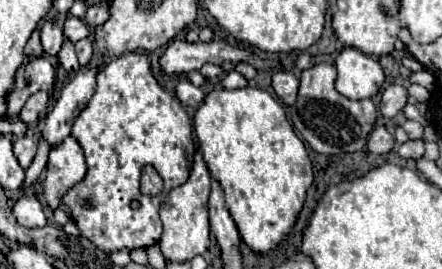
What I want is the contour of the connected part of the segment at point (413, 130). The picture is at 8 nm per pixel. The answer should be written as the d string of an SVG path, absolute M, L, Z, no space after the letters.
M406 120L406 122L402 124L402 128L406 130L406 134L408 134L410 140L422 140L422 138L424 138L424 126L422 126L420 122Z

